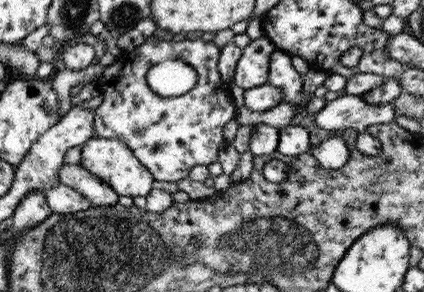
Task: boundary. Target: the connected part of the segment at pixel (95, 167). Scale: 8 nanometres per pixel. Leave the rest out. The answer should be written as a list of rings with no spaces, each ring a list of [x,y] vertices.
[[[93,136],[82,146],[80,165],[106,182],[119,196],[146,197],[158,185],[151,171],[135,158],[133,151],[121,141]]]

